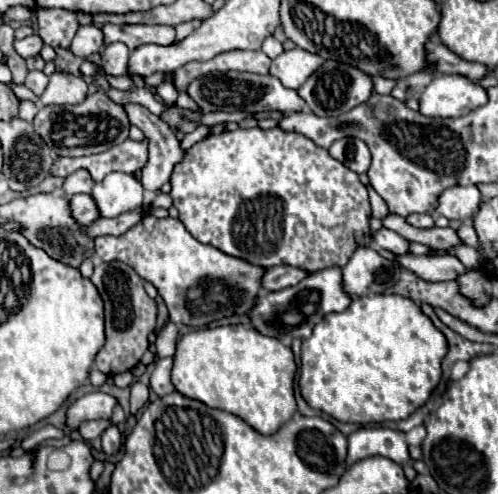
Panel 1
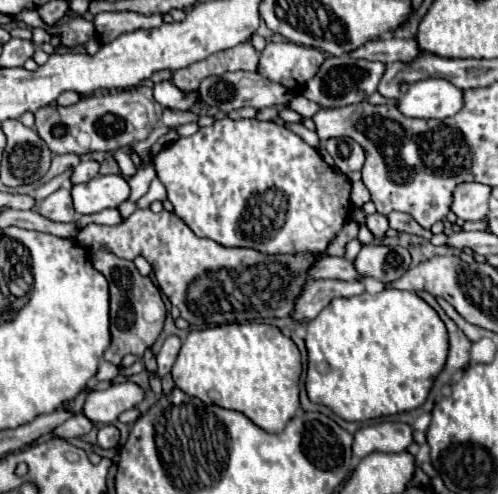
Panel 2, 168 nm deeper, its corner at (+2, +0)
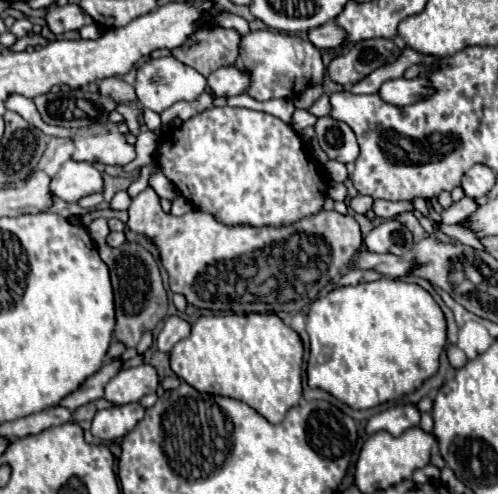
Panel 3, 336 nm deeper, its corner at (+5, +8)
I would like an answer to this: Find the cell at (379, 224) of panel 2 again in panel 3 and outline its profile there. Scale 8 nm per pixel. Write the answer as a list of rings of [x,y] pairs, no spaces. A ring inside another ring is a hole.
[[[358,194],[350,200],[350,208],[358,214],[366,214],[368,210],[372,210],[372,204],[374,204],[374,200],[370,196],[362,196],[362,194]]]

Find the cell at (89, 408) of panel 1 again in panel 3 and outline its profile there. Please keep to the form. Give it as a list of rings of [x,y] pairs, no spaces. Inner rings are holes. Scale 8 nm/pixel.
[[[140,364],[136,368],[128,368],[118,372],[104,388],[104,398],[110,404],[122,406],[130,402],[138,402],[144,394],[156,392],[158,376],[156,370],[148,364]]]

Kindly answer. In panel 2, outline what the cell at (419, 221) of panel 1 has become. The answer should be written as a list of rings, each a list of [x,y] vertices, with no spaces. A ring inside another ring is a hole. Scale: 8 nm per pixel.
[[[391,212],[389,216],[389,226],[393,230],[399,230],[399,232],[409,232],[409,234],[421,234],[425,238],[431,238],[431,230],[425,230],[421,228],[419,224],[415,224],[415,220],[411,220],[411,216],[407,216],[405,212]]]

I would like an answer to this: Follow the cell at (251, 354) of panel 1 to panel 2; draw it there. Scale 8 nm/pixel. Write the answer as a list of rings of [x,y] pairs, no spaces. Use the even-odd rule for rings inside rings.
[[[259,322],[223,324],[205,330],[191,330],[173,364],[171,376],[185,394],[243,412],[267,432],[283,432],[299,408],[301,354],[291,338],[279,328]]]

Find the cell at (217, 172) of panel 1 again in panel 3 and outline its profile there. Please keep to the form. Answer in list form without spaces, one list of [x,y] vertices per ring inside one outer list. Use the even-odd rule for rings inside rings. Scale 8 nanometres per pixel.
[[[224,106],[224,108],[210,108],[210,110],[204,110],[200,114],[196,114],[194,118],[186,120],[180,128],[174,128],[170,132],[166,132],[160,142],[158,142],[158,168],[162,170],[162,174],[166,174],[166,178],[176,186],[176,190],[198,210],[206,212],[206,214],[212,214],[218,222],[226,224],[226,226],[268,226],[268,228],[280,228],[280,226],[290,226],[298,220],[304,220],[308,216],[314,216],[318,212],[322,212],[324,208],[324,200],[326,200],[326,190],[328,190],[328,176],[324,172],[324,168],[320,168],[320,164],[308,154],[302,138],[286,124],[282,122],[280,118],[272,116],[272,114],[266,114],[266,112],[256,112],[256,110],[248,110],[248,108],[230,108],[230,106]]]

